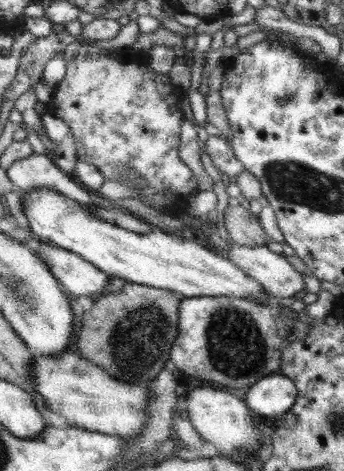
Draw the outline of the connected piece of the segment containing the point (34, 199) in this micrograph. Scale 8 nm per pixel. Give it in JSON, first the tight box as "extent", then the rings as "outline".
{"extent":[22,187,268,304],"outline":[[[41,187],[30,190],[22,198],[22,207],[24,215],[30,222],[29,229],[35,235],[41,239],[49,239],[58,247],[77,253],[82,259],[93,263],[115,278],[176,291],[186,298],[223,295],[249,299],[261,304],[265,299],[264,293],[268,292],[261,283],[244,273],[232,260],[224,258],[224,255],[216,253],[209,246],[198,244],[197,241],[187,238],[187,236],[179,237],[176,234],[163,232],[158,228],[154,228],[152,232],[147,234],[127,231],[122,227],[104,221],[104,219],[99,219],[98,216],[89,212],[88,207],[81,206],[75,200],[69,199],[51,188]]]}

